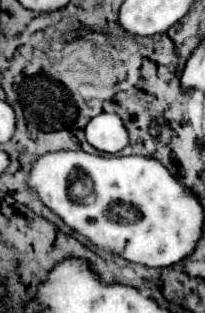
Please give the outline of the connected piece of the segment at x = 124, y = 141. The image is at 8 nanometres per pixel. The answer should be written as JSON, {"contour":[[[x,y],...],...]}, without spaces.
{"contour":[[[102,112],[88,122],[86,140],[100,152],[116,154],[129,144],[129,133],[118,114]]]}

